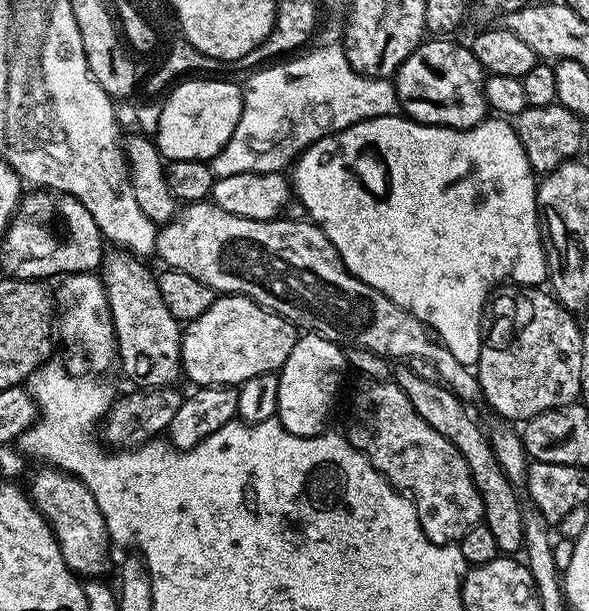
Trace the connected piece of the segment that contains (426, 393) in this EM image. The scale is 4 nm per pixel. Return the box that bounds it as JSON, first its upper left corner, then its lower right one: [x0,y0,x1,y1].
[394,366,525,554]

